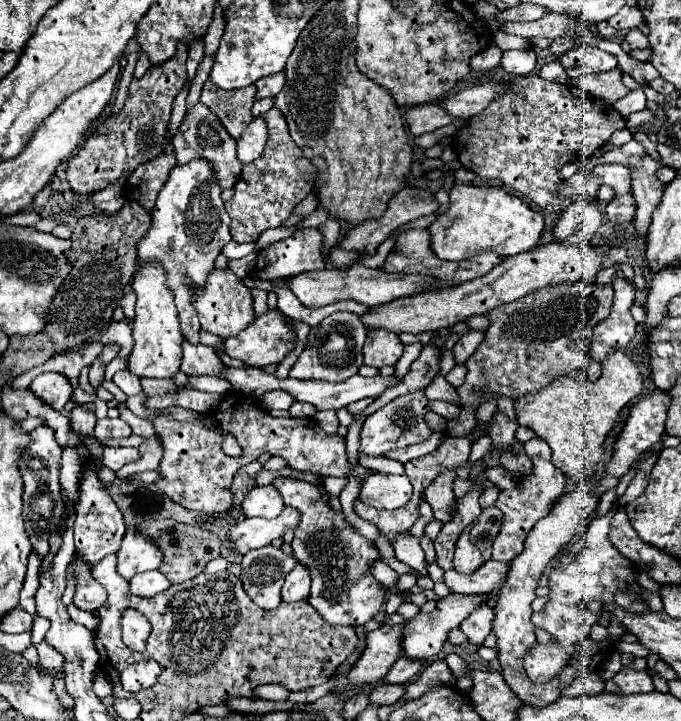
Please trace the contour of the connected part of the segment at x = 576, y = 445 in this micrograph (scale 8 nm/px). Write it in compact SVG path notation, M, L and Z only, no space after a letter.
M614 352L602 366L602 376L590 382L586 376L562 376L536 394L516 400L516 418L520 426L536 432L552 448L552 462L562 474L574 482L588 482L596 476L598 464L604 460L604 440L616 426L626 404L636 400L644 390L638 366L622 352Z

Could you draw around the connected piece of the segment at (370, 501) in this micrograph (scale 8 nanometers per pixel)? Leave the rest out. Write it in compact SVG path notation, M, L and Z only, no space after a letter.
M378 471L365 478L360 489L360 500L378 510L396 510L404 506L410 496L412 486L406 476L392 476Z

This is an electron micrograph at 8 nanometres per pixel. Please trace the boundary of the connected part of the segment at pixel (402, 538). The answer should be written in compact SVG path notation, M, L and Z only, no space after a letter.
M410 532L406 534L398 534L396 542L394 542L394 552L396 558L404 564L408 564L414 570L424 570L424 552L420 548L420 542L416 538L412 538Z

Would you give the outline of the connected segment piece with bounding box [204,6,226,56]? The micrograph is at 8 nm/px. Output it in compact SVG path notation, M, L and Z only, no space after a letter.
M218 6L216 12L214 12L214 20L212 20L212 24L210 24L210 28L208 28L206 36L204 36L204 54L206 54L206 56L214 56L214 54L216 54L220 36L222 36L222 32L224 32L224 22L226 22L226 20L224 20L222 10L220 10L220 6Z

